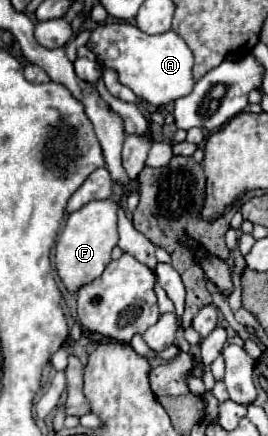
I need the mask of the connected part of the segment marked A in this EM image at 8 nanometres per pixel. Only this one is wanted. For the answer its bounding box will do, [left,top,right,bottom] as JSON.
[91,24,193,106]

